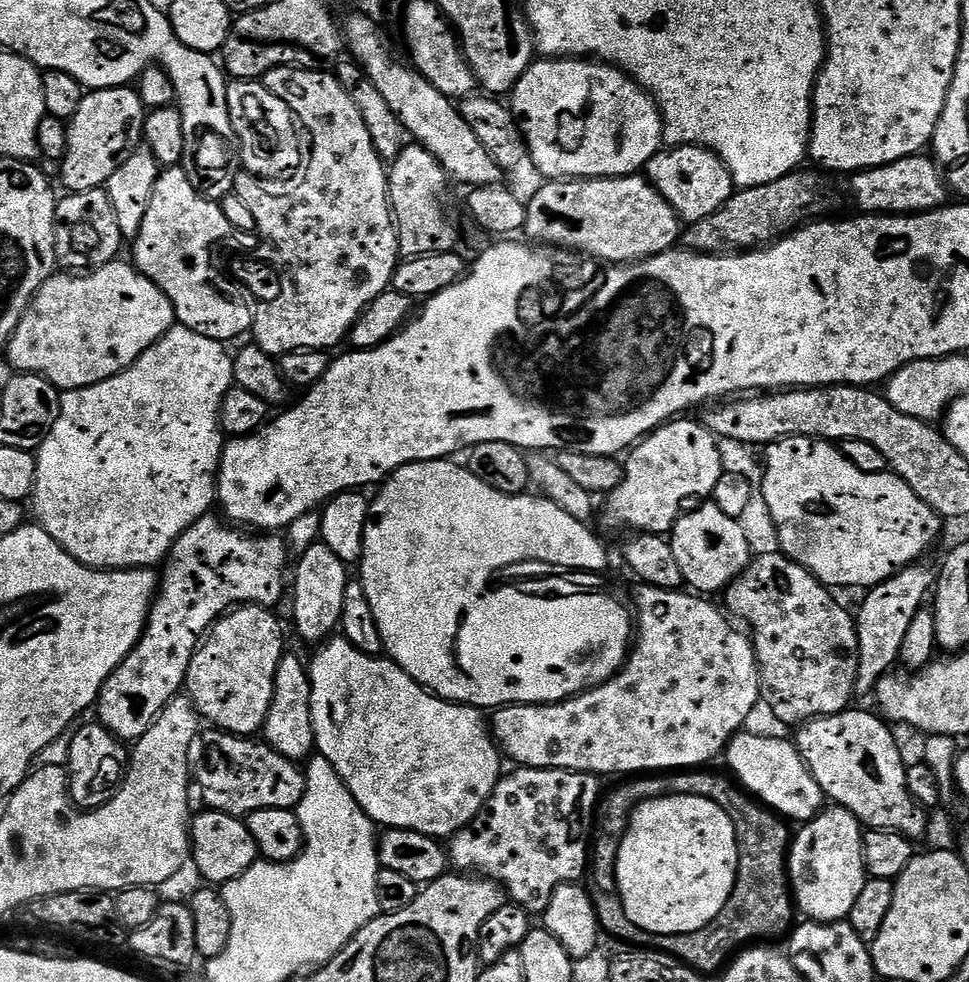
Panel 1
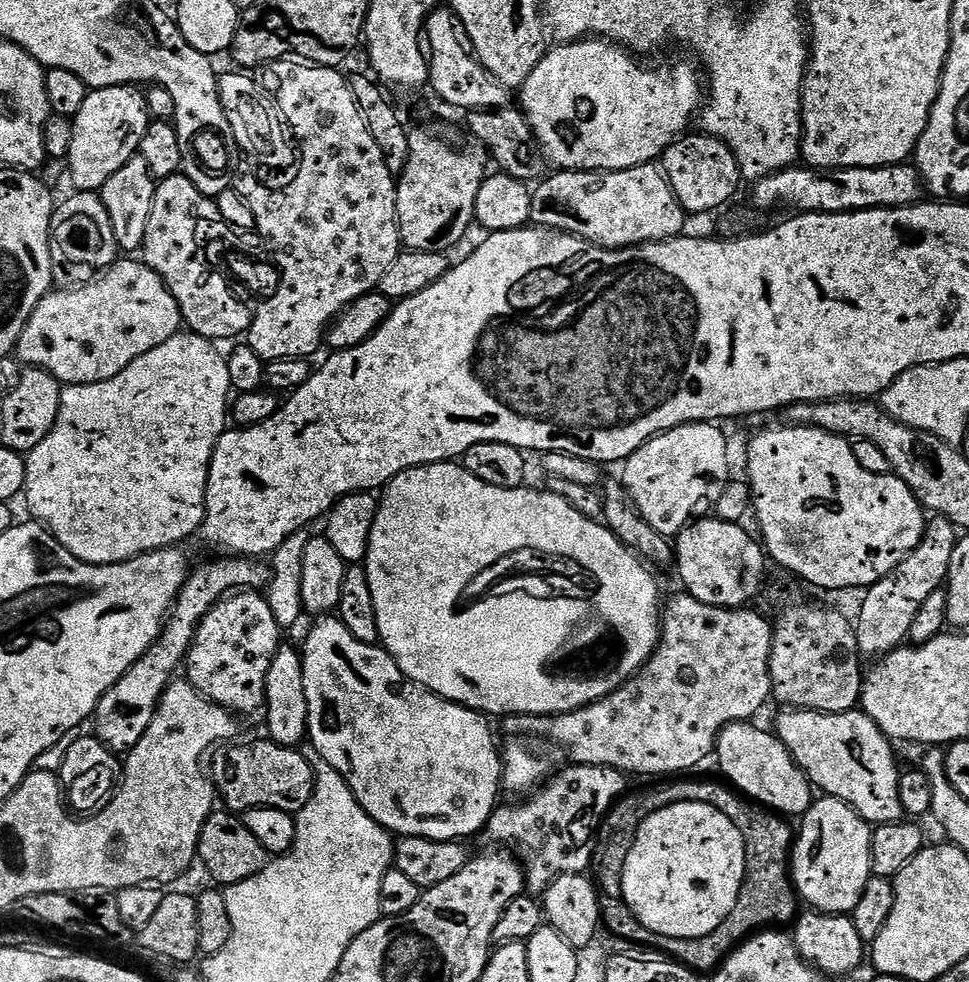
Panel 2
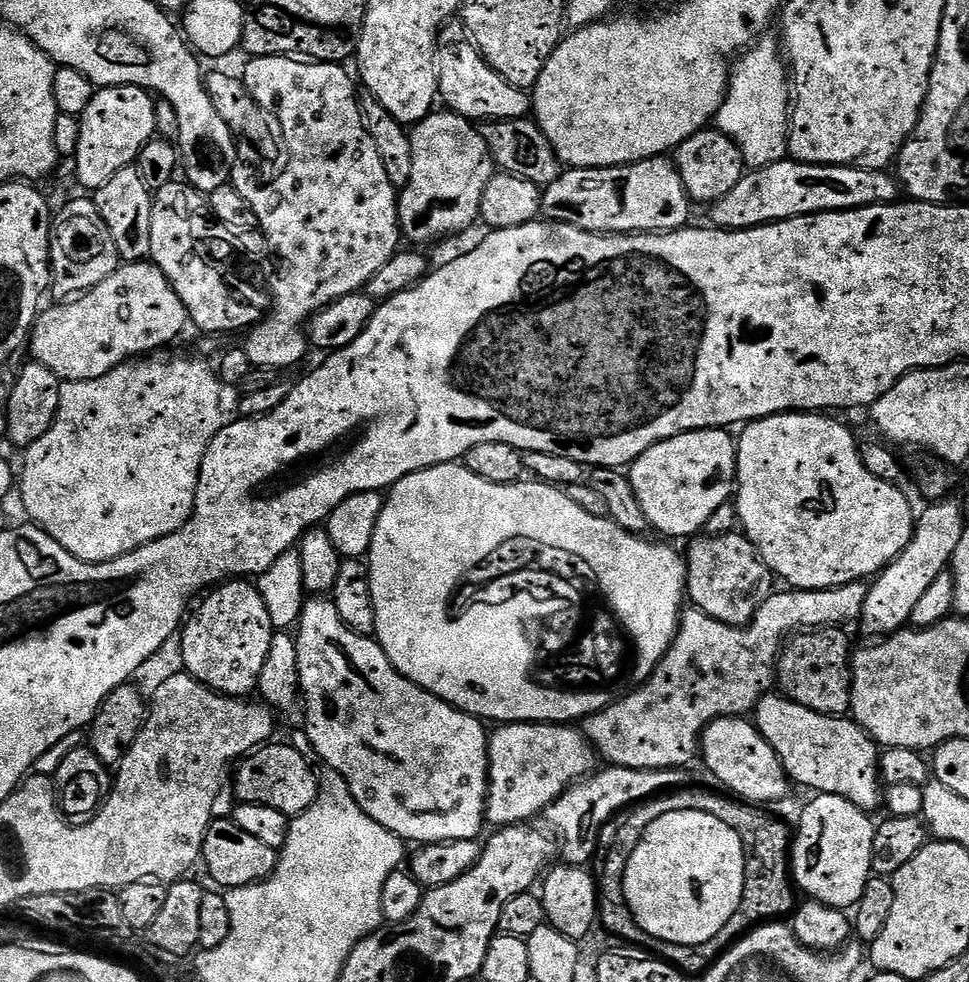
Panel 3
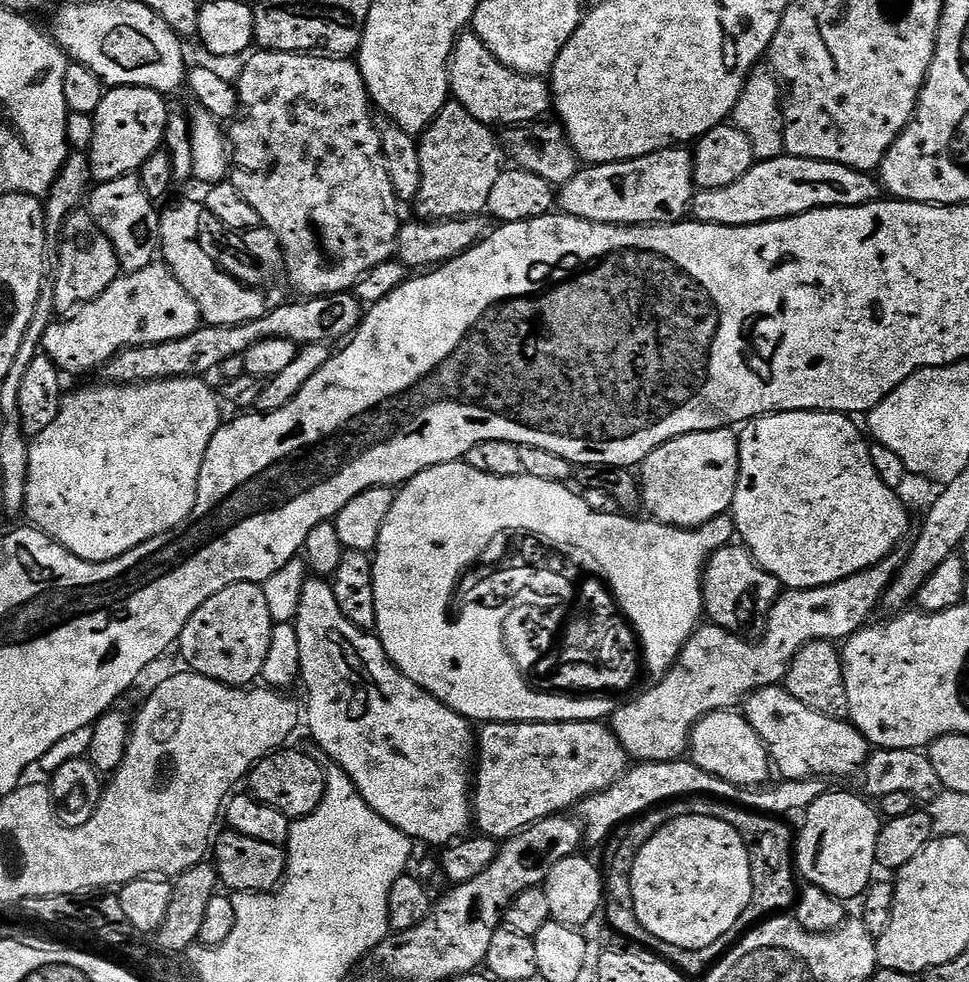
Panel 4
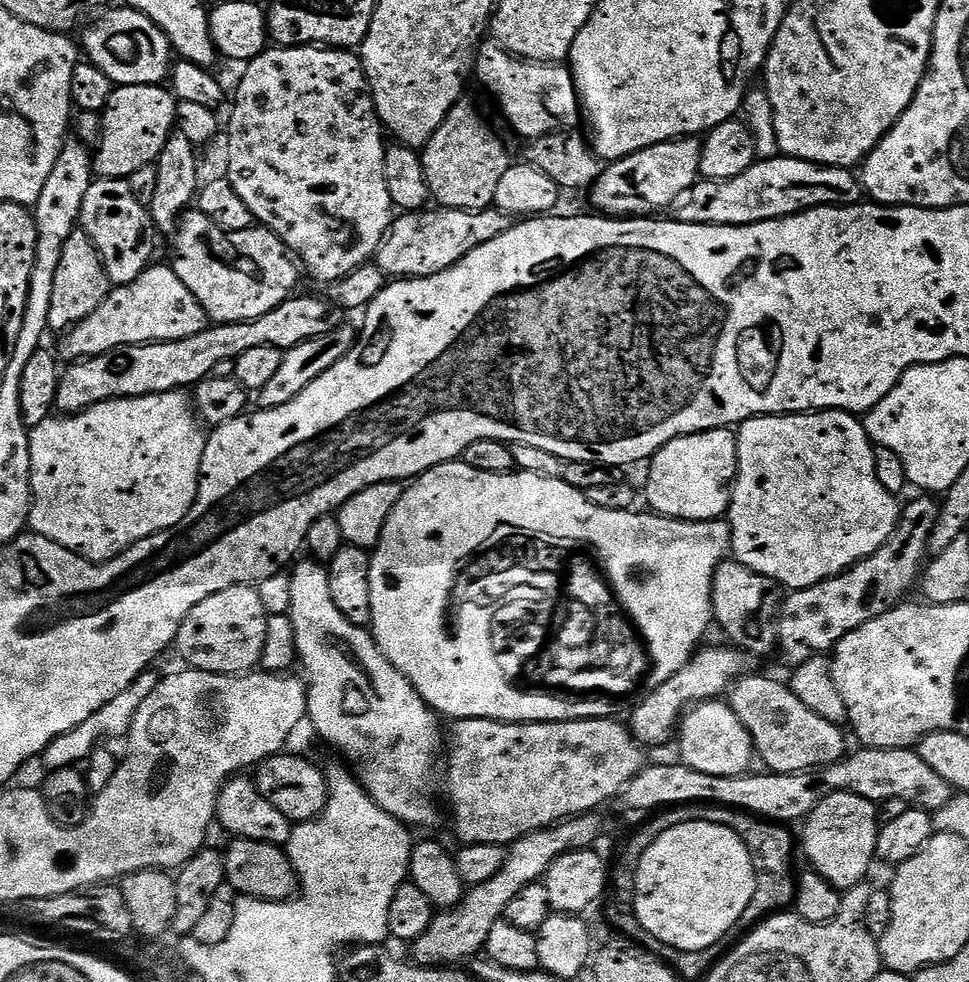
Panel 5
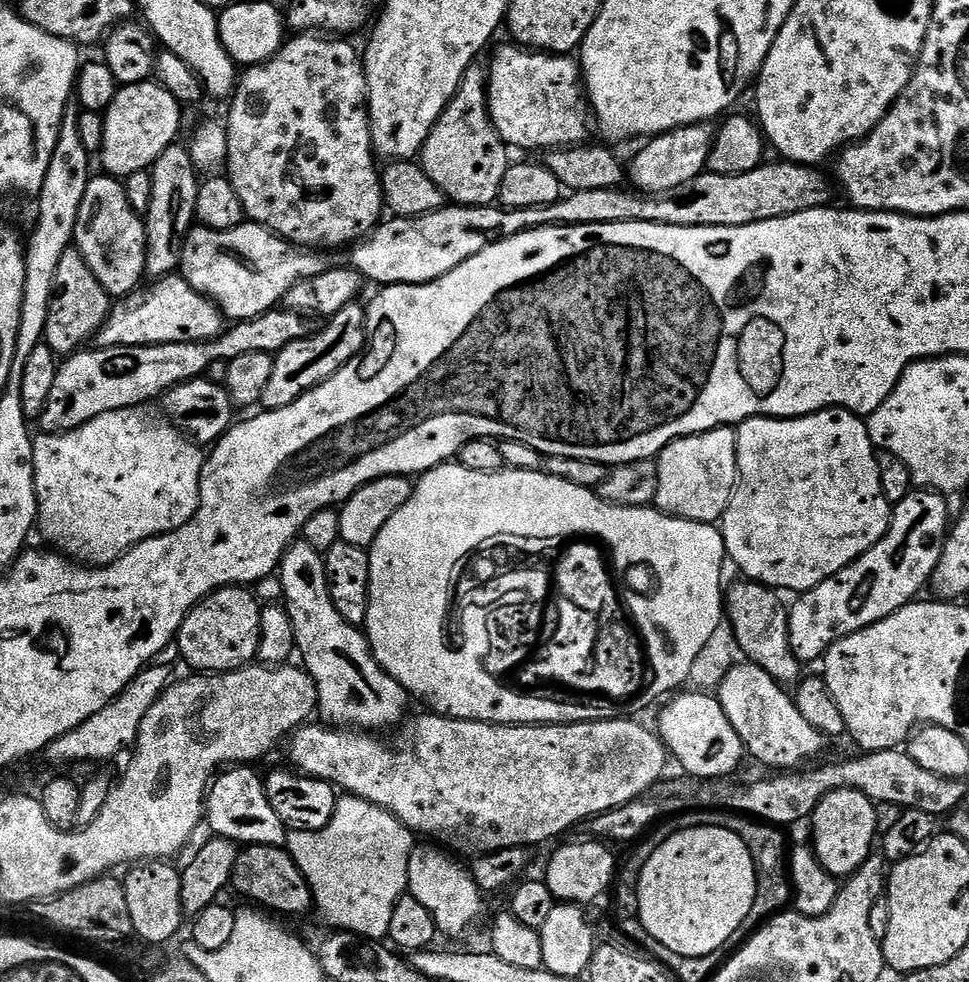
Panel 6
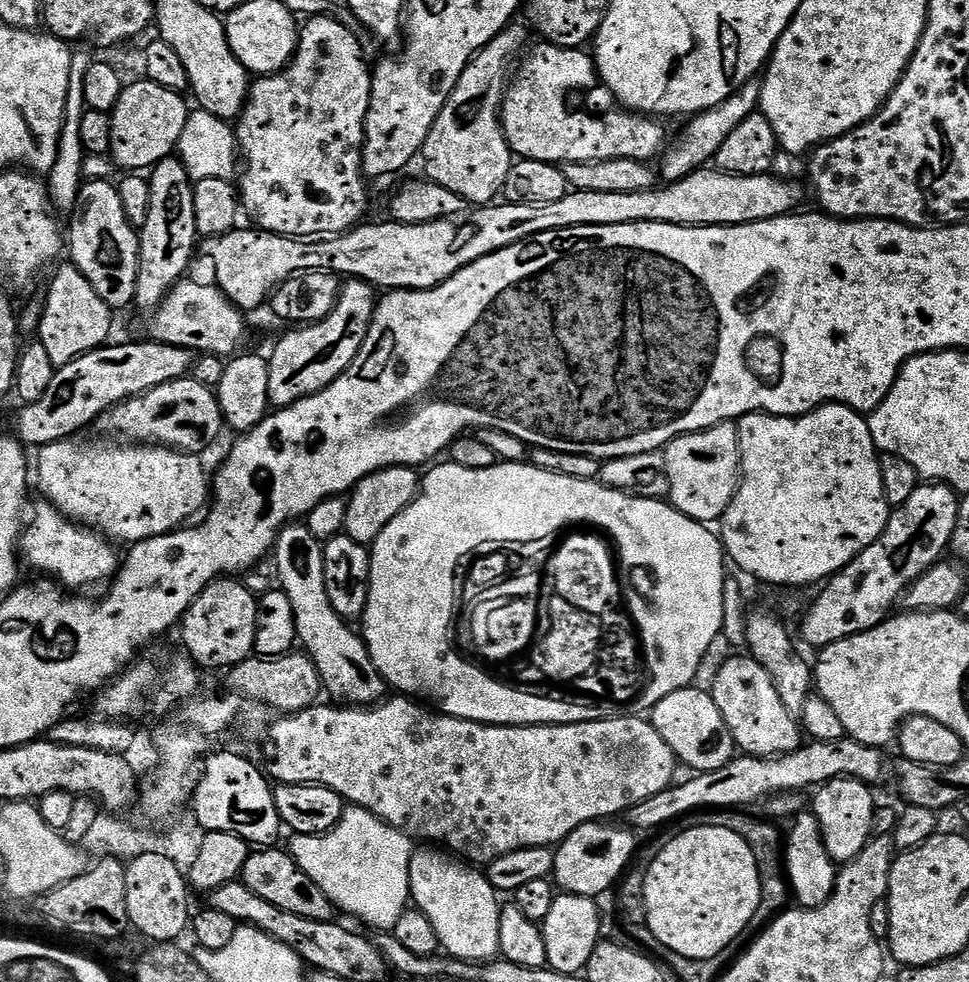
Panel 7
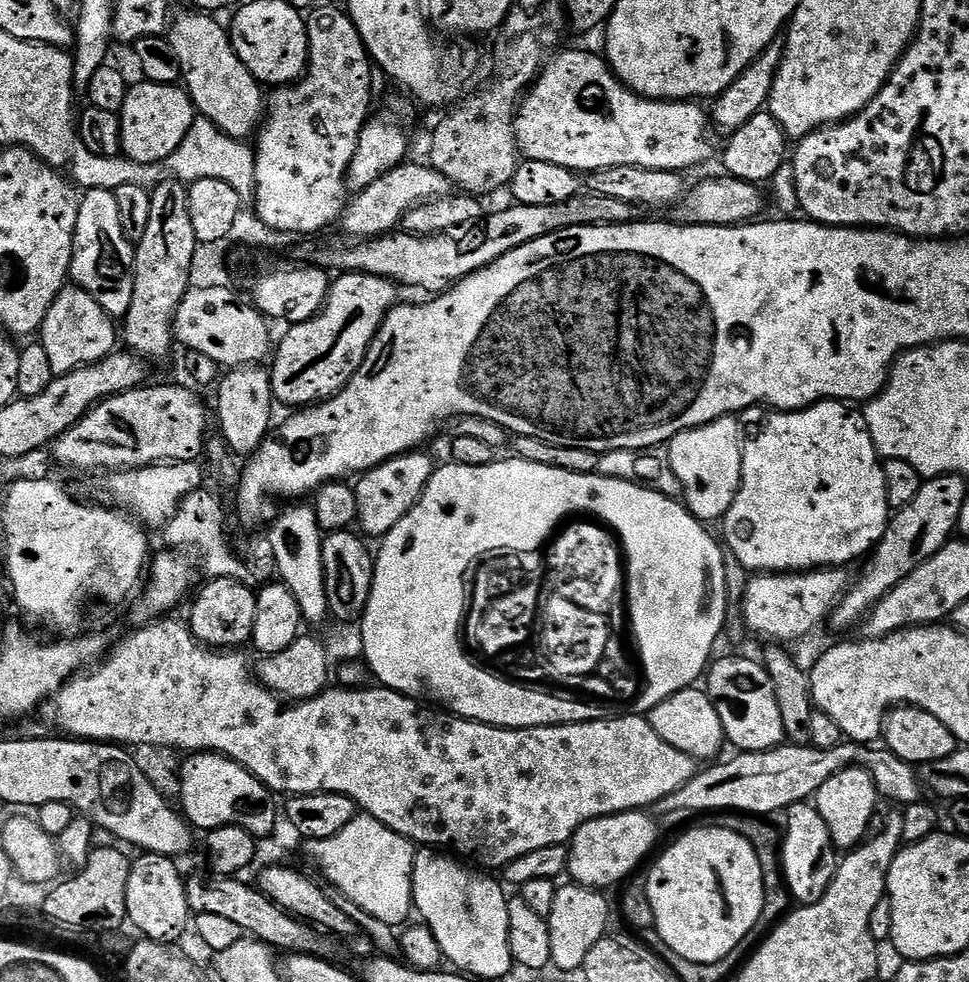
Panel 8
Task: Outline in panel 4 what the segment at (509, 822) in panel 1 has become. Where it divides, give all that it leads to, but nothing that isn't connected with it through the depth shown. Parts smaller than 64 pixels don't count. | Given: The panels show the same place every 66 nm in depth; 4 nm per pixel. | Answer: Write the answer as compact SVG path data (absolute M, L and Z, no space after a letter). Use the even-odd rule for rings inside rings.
M690 758L663 760L662 762L650 762L649 760L636 762L609 788L580 801L578 811L584 815L582 836L587 843L589 840L597 846L603 845L621 824L627 824L628 821L635 820L637 816L642 816L645 812L651 812L652 809L667 805L669 802L680 802L693 796L715 798L725 802L739 801L743 807L753 812L784 818L787 817L787 812L803 813L818 798L822 798L826 791L825 781L818 776L812 776L808 780L780 778L777 781L777 784L768 782L763 786L741 787L738 784L731 784L728 780L711 776Z

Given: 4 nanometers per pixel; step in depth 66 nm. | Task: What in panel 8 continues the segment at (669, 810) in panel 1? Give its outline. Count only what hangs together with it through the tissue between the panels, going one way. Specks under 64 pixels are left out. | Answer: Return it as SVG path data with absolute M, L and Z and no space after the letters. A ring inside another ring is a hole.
M696 828L678 837L658 856L655 857L656 865L648 872L646 899L654 914L655 935L660 935L661 942L674 955L688 960L689 965L713 964L726 958L726 954L736 952L739 944L755 933L758 918L762 918L764 875L758 854L754 854L754 846L750 846L746 838L725 828Z

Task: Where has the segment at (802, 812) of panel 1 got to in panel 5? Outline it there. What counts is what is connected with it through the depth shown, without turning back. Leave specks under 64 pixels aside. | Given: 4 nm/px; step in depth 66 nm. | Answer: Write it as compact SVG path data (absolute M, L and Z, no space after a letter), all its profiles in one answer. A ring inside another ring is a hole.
M723 699L705 700L703 704L695 705L683 717L678 728L680 740L679 759L689 768L711 776L742 776L749 771L754 760L752 739L742 726L738 714L734 714L731 703Z

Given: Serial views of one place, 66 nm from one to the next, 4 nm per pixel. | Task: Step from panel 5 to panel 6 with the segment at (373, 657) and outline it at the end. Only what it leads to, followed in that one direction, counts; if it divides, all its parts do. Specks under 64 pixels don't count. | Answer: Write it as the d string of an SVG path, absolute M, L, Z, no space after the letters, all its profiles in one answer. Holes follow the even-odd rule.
M297 542L288 547L288 556L290 559L280 561L280 588L284 591L283 603L290 614L290 622L294 622L298 656L304 659L303 667L316 683L319 715L324 715L321 717L329 725L342 728L395 729L405 719L404 711L408 708L410 697L404 687L378 663L367 635L334 610L321 549L306 542Z

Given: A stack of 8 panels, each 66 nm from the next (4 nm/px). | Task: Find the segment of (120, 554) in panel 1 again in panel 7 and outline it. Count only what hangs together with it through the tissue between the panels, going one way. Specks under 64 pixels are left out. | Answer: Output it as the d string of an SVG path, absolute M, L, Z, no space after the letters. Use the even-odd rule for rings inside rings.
M75 439L59 440L39 449L34 460L35 475L40 475L40 492L47 503L53 504L62 515L85 528L93 529L117 545L140 544L155 536L164 536L187 525L200 507L205 507L210 496L210 476L204 473L199 455L162 448L155 444L131 442L100 442L104 444L76 444Z

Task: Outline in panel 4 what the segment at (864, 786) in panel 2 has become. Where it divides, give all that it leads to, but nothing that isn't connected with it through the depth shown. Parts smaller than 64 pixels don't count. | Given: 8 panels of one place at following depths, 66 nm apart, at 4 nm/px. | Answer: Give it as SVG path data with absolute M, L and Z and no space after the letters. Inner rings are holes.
M787 687L763 688L753 692L742 705L742 714L748 719L748 724L758 734L758 738L768 749L768 759L771 767L780 771L785 780L808 780L812 776L829 778L828 776L848 776L863 767L870 755L870 745L864 735L847 719L827 716L818 710L810 710L798 698L788 692Z

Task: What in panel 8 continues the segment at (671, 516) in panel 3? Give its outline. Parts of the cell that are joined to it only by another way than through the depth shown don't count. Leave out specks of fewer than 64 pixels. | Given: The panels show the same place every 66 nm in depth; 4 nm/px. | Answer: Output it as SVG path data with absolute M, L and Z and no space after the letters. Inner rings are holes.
M735 415L723 416L700 428L679 432L666 445L670 466L681 482L682 500L701 522L723 521L742 478L742 424Z

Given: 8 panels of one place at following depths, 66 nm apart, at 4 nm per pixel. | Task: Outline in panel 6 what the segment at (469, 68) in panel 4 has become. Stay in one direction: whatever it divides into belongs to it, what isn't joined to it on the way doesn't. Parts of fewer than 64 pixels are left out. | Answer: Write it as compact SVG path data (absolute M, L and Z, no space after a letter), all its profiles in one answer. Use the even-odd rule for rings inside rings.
M497 43L491 49L492 64L487 65L488 70L488 112L492 116L492 125L496 128L496 133L504 139L505 144L516 148L544 148L551 150L565 146L580 146L585 143L588 136L588 116L590 120L590 100L586 95L585 85L582 83L582 69L575 59L568 54L553 54L543 50L529 50L523 46L517 46L515 43L508 44Z

